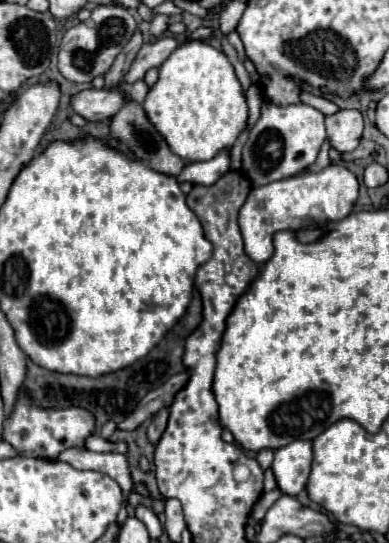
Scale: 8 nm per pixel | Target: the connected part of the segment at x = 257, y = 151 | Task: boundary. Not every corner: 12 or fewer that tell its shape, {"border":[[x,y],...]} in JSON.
{"border":[[304,103],[262,115],[242,149],[254,187],[304,173],[324,115]]}

